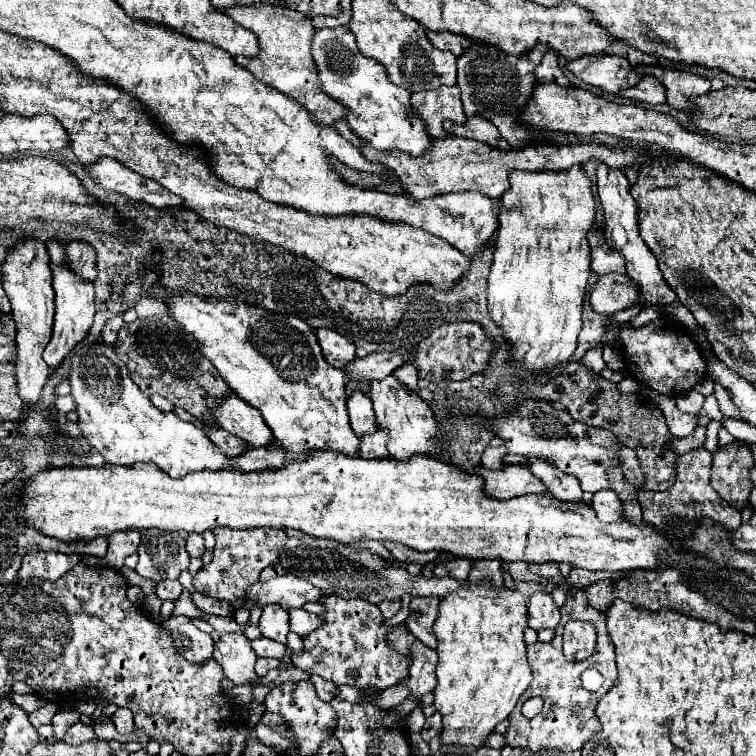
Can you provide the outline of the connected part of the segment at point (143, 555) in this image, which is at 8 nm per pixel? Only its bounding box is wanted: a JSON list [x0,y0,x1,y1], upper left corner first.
[137,528,189,584]

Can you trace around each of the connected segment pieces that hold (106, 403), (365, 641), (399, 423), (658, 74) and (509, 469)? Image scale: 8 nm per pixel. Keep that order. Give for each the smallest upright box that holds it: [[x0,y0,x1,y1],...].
[[71,340,239,478],[291,596,411,690],[371,376,447,460],[637,66,709,112],[469,466,547,500]]

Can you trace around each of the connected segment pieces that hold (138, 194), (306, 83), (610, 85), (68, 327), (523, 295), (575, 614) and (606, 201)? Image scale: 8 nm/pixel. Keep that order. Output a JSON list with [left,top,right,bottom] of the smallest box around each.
[[87,160,181,208],[225,4,345,126],[567,54,641,94],[43,242,95,370],[487,166,595,374],[507,588,617,752],[597,164,675,306]]

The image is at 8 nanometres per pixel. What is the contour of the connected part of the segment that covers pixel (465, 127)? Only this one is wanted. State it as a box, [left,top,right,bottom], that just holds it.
[445,116,509,148]

